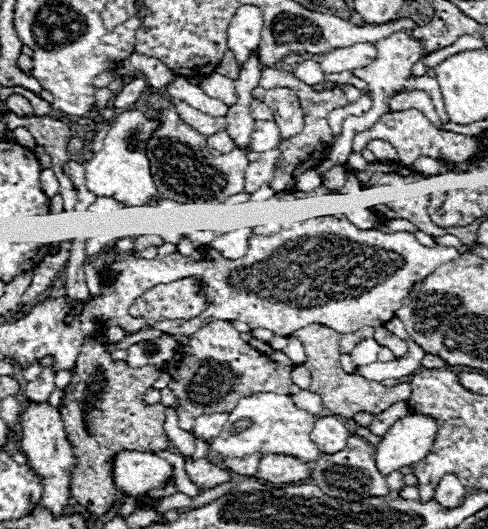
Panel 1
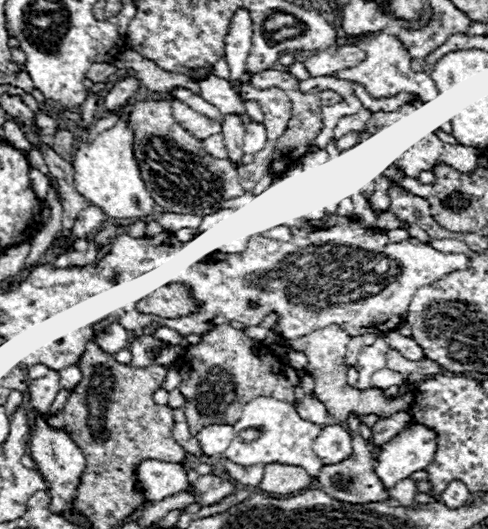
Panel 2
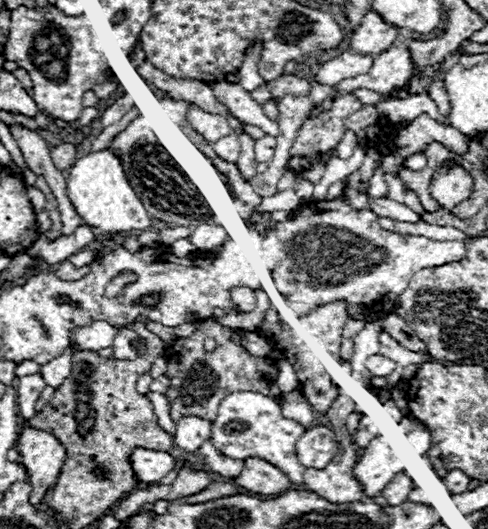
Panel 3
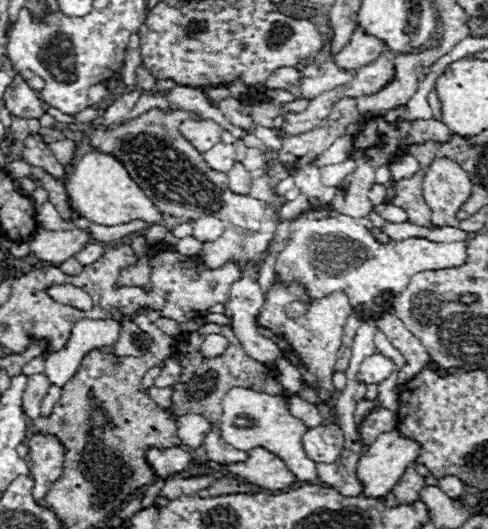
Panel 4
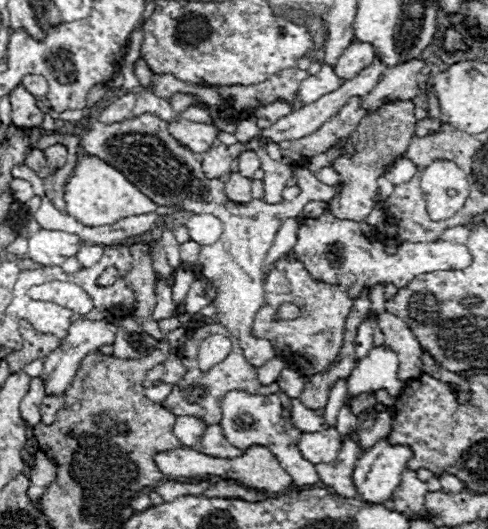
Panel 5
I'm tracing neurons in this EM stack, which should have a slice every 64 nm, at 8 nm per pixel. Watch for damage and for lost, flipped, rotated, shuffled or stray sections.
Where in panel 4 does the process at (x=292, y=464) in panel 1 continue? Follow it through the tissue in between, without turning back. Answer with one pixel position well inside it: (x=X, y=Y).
(x=263, y=469)

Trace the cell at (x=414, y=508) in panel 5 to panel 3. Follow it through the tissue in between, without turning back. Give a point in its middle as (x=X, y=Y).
(x=402, y=485)

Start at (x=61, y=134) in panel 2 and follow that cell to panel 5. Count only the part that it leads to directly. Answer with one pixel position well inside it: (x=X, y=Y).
(x=57, y=154)

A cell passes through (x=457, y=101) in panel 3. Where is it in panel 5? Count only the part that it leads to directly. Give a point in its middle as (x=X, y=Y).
(x=474, y=96)

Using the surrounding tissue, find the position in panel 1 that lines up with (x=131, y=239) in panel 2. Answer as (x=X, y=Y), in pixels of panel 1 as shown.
(x=136, y=258)

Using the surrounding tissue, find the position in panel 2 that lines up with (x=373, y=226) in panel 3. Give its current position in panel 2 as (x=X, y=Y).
(x=380, y=243)

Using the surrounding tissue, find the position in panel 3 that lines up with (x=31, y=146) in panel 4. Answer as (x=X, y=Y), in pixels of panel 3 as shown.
(x=25, y=150)

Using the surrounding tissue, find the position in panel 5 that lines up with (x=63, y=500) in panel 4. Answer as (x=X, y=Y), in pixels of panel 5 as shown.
(x=63, y=500)

